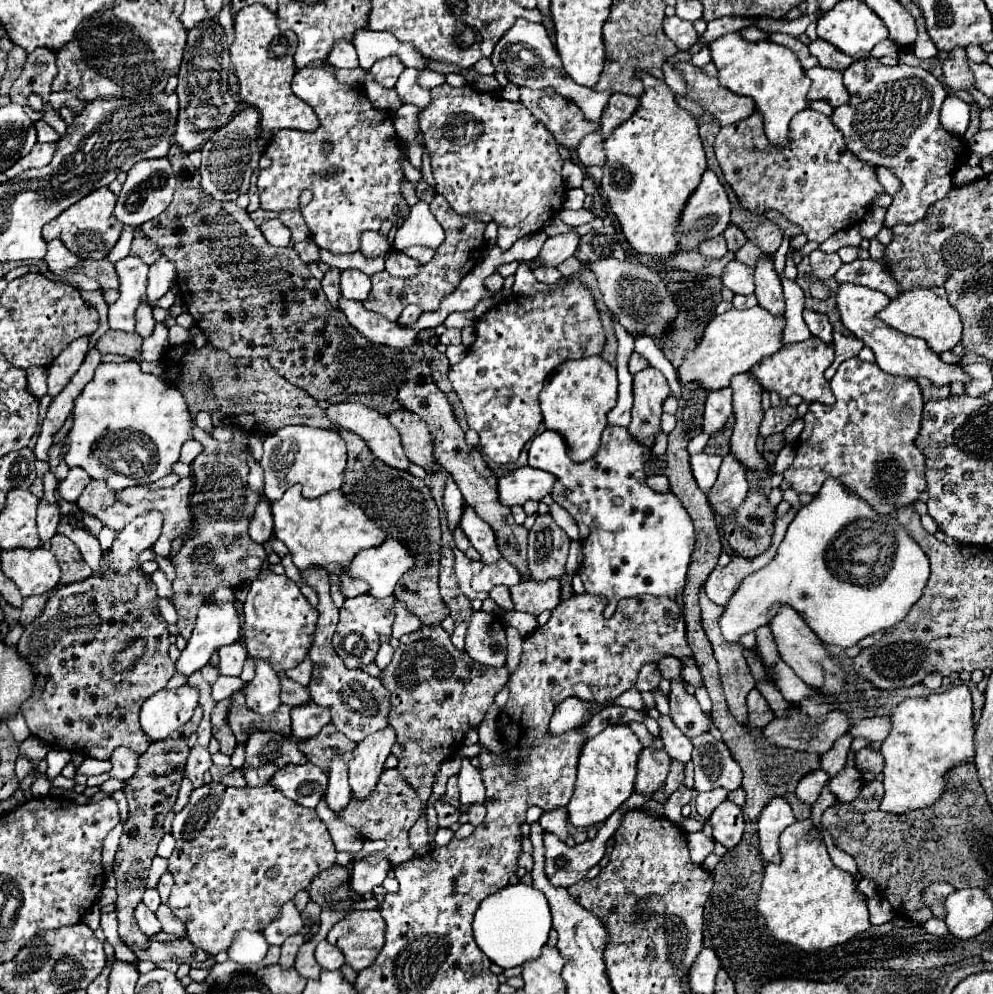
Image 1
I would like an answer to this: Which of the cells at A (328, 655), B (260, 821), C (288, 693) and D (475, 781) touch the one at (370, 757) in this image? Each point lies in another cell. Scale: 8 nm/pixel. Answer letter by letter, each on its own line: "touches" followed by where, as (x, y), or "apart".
A: touches (373, 733)
B: apart
C: apart
D: apart

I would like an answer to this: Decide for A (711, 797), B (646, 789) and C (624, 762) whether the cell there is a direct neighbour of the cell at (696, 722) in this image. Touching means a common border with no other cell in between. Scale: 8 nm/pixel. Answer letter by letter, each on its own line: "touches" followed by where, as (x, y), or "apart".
A: apart
B: apart
C: apart

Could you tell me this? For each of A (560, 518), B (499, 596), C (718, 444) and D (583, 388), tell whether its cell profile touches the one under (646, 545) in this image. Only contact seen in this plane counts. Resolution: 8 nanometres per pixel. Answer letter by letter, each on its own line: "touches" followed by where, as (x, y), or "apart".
A: touches (571, 516)
B: apart
C: apart
D: touches (567, 447)

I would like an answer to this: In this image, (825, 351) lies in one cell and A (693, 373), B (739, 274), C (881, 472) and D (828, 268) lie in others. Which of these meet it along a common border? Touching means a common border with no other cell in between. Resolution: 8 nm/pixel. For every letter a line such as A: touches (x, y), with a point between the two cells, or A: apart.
A: touches (765, 357)
B: apart
C: touches (831, 392)
D: apart

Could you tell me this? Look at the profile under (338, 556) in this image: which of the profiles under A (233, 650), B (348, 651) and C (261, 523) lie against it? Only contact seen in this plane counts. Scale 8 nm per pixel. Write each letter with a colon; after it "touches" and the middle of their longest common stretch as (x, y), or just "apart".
A: apart
B: touches (357, 596)
C: touches (272, 519)

